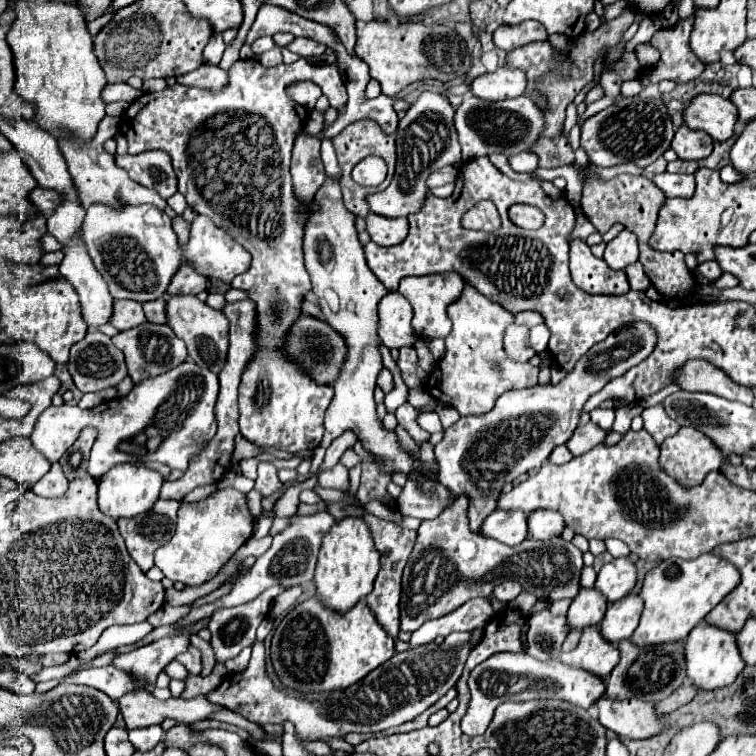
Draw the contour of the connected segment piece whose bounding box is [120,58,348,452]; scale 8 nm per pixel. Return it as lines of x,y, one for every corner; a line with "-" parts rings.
300,58
294,64
266,68
258,60
238,60
228,70
228,84
220,92
174,84
162,92
142,94
128,106
120,120
120,132
128,140
128,154
140,154
152,148
168,152
178,176
178,192
184,194
186,202
198,214
212,218
218,228
222,226
252,254
250,270
232,280
232,288
244,290
248,298
254,300
260,326
260,348
254,352
254,360
250,360
246,366
240,382
240,434
258,446
272,446
286,452
314,450
320,444
324,434
324,412
334,394
330,386
316,384
304,372
304,368
298,368
294,360
286,356
286,332
290,330
290,324
298,320
302,302
312,290
310,274
304,268
302,238
304,226
310,214
316,210
316,204
314,200
300,202
292,190
290,178
292,147
308,118
308,112
304,106
292,100
286,90
290,84
302,80
316,82
322,94
328,96
332,108
342,110
346,106
346,85
336,64
312,64

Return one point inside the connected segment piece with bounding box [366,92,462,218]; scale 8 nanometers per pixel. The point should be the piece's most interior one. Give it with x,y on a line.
426,140

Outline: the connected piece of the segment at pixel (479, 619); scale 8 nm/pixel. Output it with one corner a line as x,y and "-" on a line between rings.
474,598
468,600
466,604
462,604
462,608
438,618
438,620
428,620
426,624
422,624
422,628
418,628
412,638
410,638
410,648
418,648
418,646
426,646
430,644
436,636
448,636
456,630
476,630
476,628
484,628
490,618
494,616
494,610
488,602
488,598

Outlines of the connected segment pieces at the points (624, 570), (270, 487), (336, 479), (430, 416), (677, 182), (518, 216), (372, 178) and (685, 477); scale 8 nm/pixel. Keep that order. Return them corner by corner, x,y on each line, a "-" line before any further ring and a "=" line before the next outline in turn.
616,558
604,564
596,580
596,588
608,598
608,602
616,602
622,596
630,594
634,584
636,584
636,566
632,558
=
260,462
258,464
258,480
255,480
254,488
258,490
263,497
268,497
276,488
280,488
282,482
276,478
276,468
270,462
=
336,464
330,470
322,470
318,474
318,484
324,488
346,490
348,488
348,468
344,468
342,464
=
420,412
418,424
420,424
426,432
434,434
434,432
438,432
438,414
436,414
436,412
=
662,172
654,176
654,184
668,196
668,198
690,198
694,194
696,182
692,174
670,174
=
514,204
510,206
510,220
520,226
520,228
530,228
536,230
544,222
544,214
530,204
=
368,156
362,162
358,162
352,170
352,178
356,184
364,186
378,186
386,178
386,162
376,156
=
686,426
660,446
660,466
680,484
702,484
708,472
724,462
720,448
700,430

